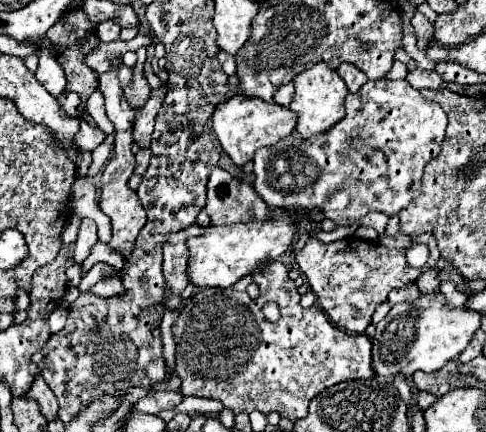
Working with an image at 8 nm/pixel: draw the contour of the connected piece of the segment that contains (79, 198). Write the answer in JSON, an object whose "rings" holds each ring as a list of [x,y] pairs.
{"rings":[[[78,177],[70,189],[70,207],[78,217],[90,217],[98,225],[98,241],[108,243],[112,239],[110,219],[100,211],[98,189],[92,177]]]}

